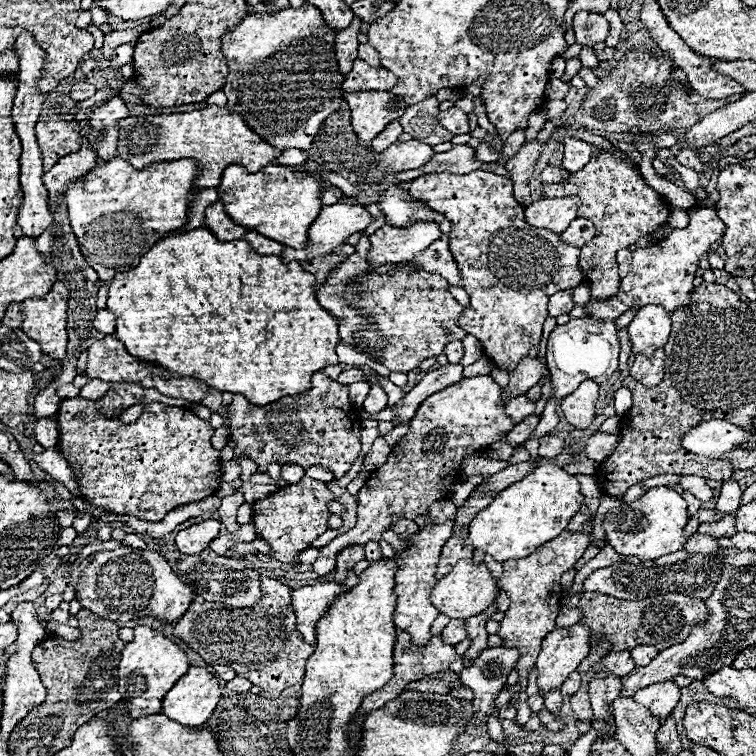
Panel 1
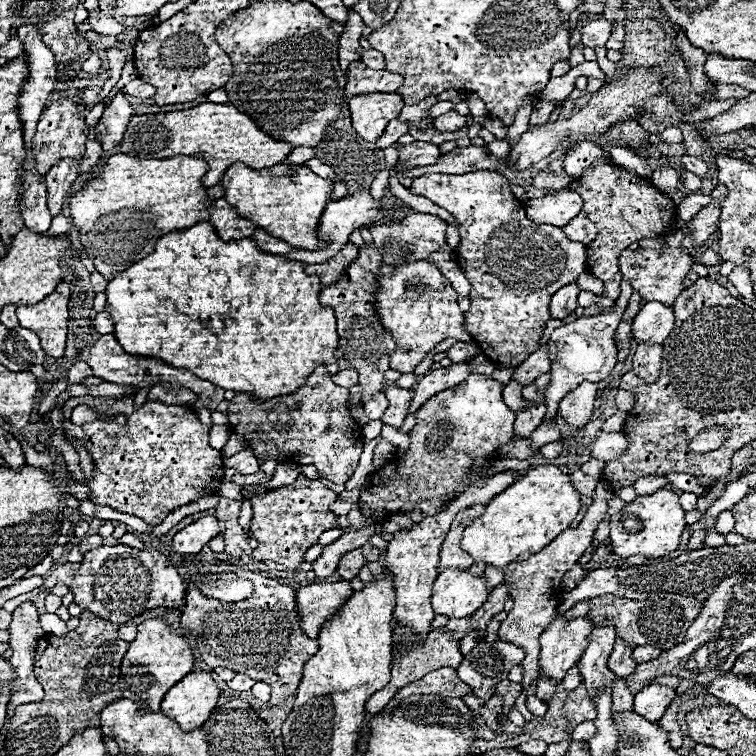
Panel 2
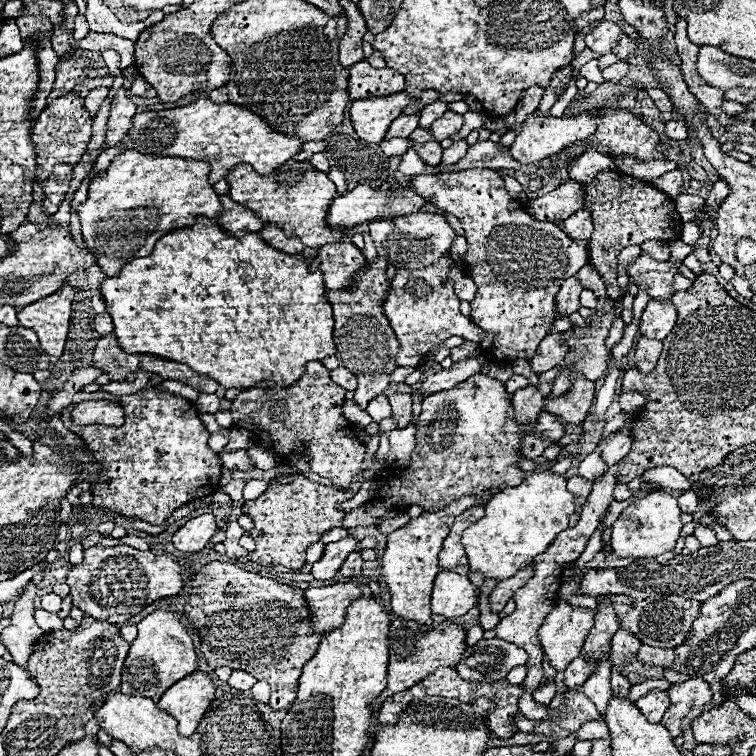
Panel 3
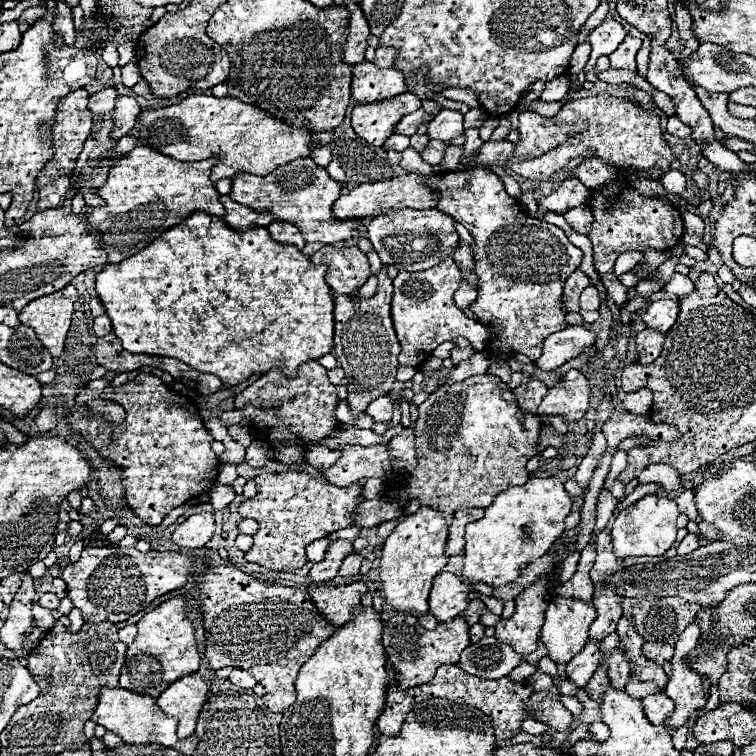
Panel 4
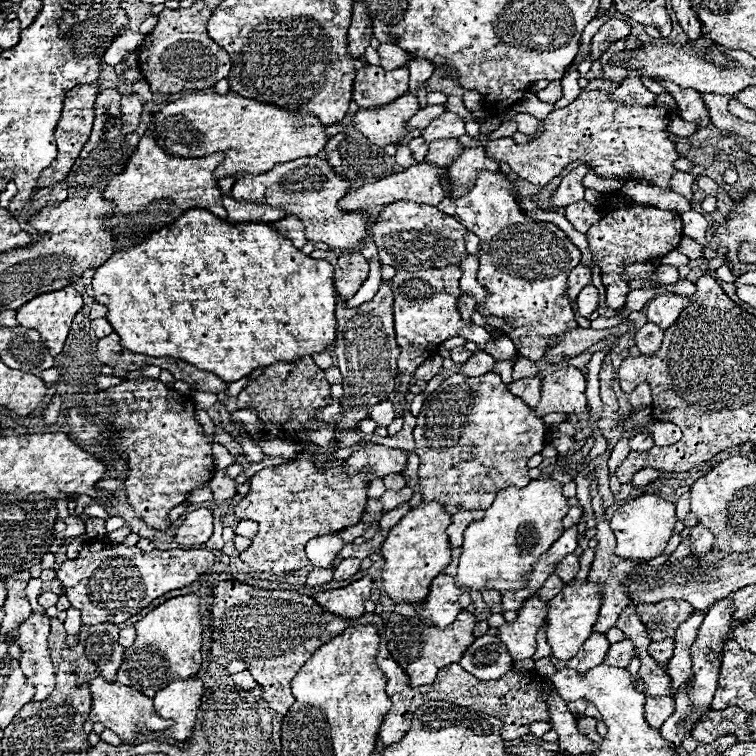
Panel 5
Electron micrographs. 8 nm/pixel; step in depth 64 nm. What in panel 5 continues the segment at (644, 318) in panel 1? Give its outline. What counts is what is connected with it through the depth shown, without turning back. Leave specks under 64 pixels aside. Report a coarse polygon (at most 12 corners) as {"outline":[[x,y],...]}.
{"outline":[[662,294],[648,304],[646,318],[670,328],[688,306],[686,296]]}

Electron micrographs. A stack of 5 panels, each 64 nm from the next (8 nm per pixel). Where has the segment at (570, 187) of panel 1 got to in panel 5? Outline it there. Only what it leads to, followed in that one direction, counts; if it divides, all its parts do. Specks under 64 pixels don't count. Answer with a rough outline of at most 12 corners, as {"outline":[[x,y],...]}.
{"outline":[[604,192],[590,226],[606,302],[620,310],[628,264],[660,258],[682,240],[682,220]]}

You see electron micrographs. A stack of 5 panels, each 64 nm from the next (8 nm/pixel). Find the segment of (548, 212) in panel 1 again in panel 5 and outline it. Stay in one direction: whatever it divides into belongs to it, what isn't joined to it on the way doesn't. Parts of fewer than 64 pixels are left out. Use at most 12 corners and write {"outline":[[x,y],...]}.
{"outline":[[588,166],[572,170],[550,196],[552,208],[584,200]]}

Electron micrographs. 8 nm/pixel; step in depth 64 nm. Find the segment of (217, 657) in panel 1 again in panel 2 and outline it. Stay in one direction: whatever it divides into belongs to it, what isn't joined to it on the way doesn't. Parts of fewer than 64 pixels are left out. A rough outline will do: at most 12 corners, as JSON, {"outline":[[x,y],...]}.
{"outline":[[256,572],[244,612],[190,586],[180,626],[202,660],[298,688],[318,642],[294,590]]}

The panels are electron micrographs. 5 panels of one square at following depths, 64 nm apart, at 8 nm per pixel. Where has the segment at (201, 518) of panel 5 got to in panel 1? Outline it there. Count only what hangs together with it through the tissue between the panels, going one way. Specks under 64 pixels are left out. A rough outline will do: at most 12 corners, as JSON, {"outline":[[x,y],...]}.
{"outline":[[206,520],[178,532],[182,554],[200,554],[218,536],[220,522]]}

